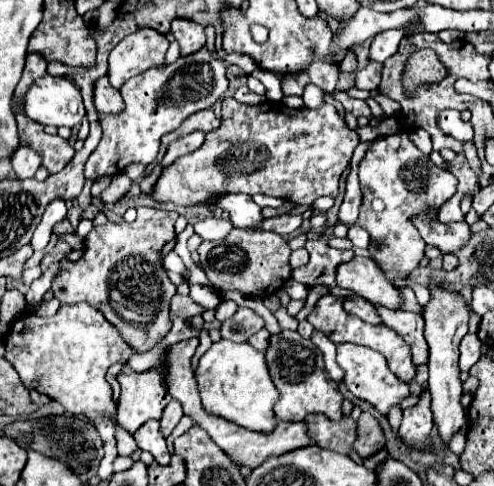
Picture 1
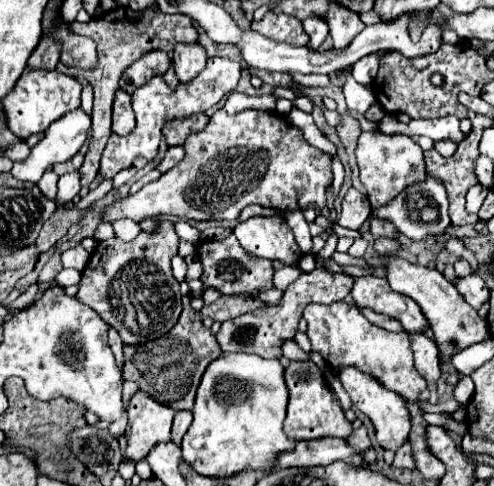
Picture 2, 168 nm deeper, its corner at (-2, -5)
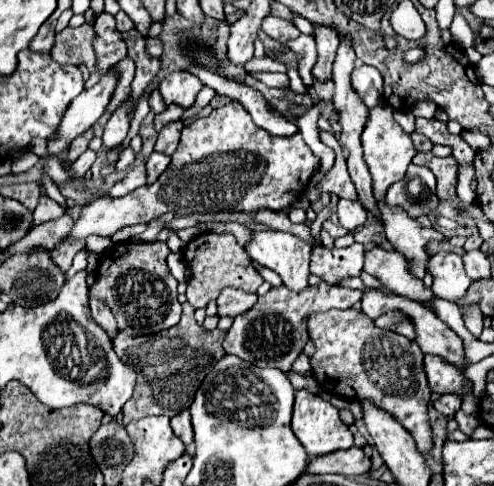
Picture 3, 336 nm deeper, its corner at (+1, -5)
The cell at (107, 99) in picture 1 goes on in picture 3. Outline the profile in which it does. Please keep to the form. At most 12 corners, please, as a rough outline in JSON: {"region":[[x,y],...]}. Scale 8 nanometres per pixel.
{"region":[[124,100],[104,128],[104,146],[122,144],[132,118],[132,100]]}

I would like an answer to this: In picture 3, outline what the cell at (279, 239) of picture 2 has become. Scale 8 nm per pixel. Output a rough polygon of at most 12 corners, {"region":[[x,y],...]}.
{"region":[[252,232],[246,254],[292,290],[308,286],[310,244]]}

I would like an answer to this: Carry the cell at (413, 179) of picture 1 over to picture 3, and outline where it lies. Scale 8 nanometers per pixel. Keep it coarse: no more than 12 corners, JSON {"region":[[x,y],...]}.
{"region":[[370,110],[362,132],[376,202],[406,174],[416,148],[392,120]]}

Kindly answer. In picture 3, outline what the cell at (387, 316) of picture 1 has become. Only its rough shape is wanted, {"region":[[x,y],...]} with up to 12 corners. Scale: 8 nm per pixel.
{"region":[[424,354],[424,372],[436,394],[464,394],[460,370],[436,354]]}

